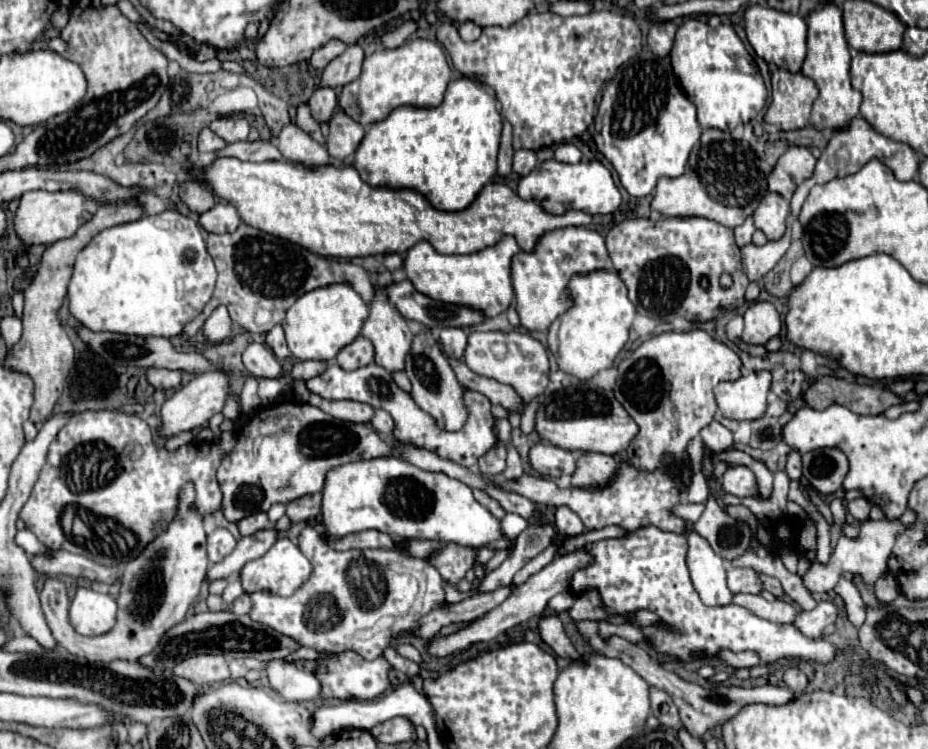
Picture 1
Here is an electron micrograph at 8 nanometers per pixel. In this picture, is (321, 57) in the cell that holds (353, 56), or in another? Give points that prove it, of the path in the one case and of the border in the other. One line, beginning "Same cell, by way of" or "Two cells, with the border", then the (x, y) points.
Two cells, with the border (320, 71), (323, 71), (328, 66), (328, 63), (332, 62), (332, 59), (341, 55), (347, 46)

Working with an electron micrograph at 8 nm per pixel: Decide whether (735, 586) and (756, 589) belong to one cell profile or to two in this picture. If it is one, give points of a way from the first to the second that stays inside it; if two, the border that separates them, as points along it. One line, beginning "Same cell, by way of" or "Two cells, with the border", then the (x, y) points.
Same cell, by way of (745, 586)

